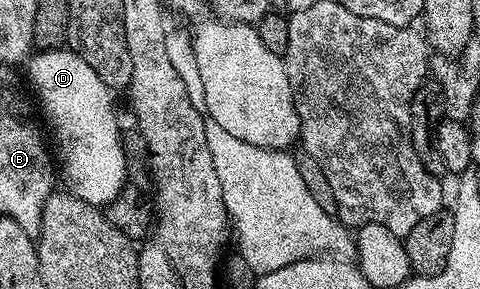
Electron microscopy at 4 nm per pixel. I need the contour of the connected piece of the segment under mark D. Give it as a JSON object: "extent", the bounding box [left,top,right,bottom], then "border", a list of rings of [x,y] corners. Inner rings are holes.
{"extent":[25,47,126,206],"border":[[[69,47],[43,49],[35,52],[29,61],[30,66],[27,67],[25,76],[28,78],[32,93],[34,88],[33,96],[36,101],[38,96],[37,104],[40,106],[44,121],[46,116],[45,124],[48,129],[50,124],[50,129],[54,132],[54,141],[58,144],[56,157],[60,162],[61,176],[63,173],[67,183],[70,184],[67,185],[69,192],[84,199],[84,203],[89,205],[110,206],[122,194],[122,189],[126,185],[126,152],[122,150],[122,133],[120,128],[118,129],[118,117],[114,114],[115,94],[102,82],[100,75],[96,75],[96,71],[92,71],[92,67],[88,67],[88,63],[84,63],[84,59],[80,59],[80,55],[76,55]]]}

